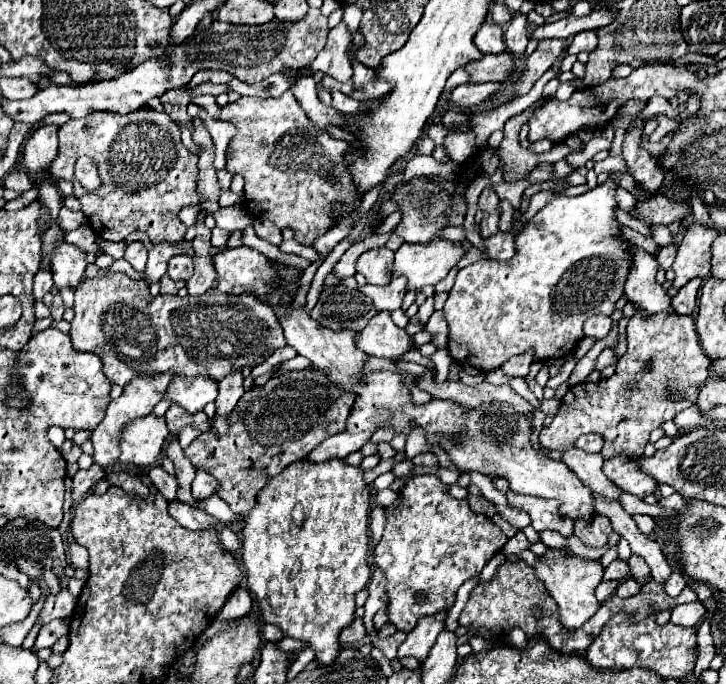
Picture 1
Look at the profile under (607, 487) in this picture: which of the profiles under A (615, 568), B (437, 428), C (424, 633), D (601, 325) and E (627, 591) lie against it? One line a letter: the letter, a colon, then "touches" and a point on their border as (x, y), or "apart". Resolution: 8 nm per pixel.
A: apart
B: touches (576, 475)
C: apart
D: apart
E: apart

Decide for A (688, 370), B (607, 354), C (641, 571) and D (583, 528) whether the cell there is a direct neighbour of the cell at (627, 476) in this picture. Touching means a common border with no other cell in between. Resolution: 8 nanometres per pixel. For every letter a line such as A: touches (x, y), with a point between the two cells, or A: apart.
A: touches (620, 454)
B: apart
C: apart
D: apart

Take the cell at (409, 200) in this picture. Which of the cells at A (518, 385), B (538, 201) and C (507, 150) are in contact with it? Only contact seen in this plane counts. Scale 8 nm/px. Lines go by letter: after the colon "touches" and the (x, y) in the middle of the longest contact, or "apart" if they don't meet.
A: apart
B: apart
C: apart

